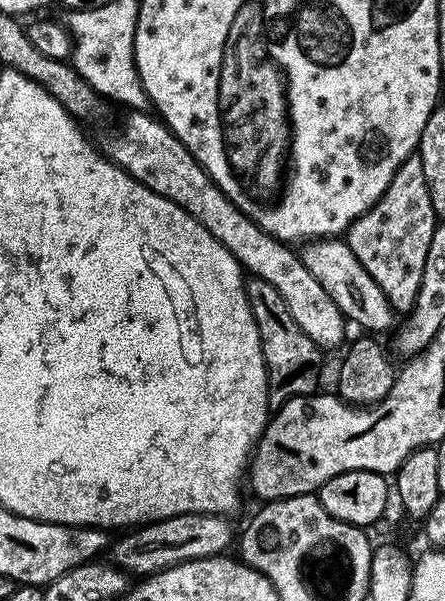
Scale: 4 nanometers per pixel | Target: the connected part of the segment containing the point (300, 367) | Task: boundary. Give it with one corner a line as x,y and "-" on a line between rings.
249,278
245,282
244,292
250,305
250,313
254,317
254,325
258,325
258,337
268,370
269,408
278,409
294,397
313,394
320,383
321,348
310,341
310,337
302,333
302,329
298,329
298,321
294,321
290,305
282,301
282,293
278,293
278,289
274,289
270,281

